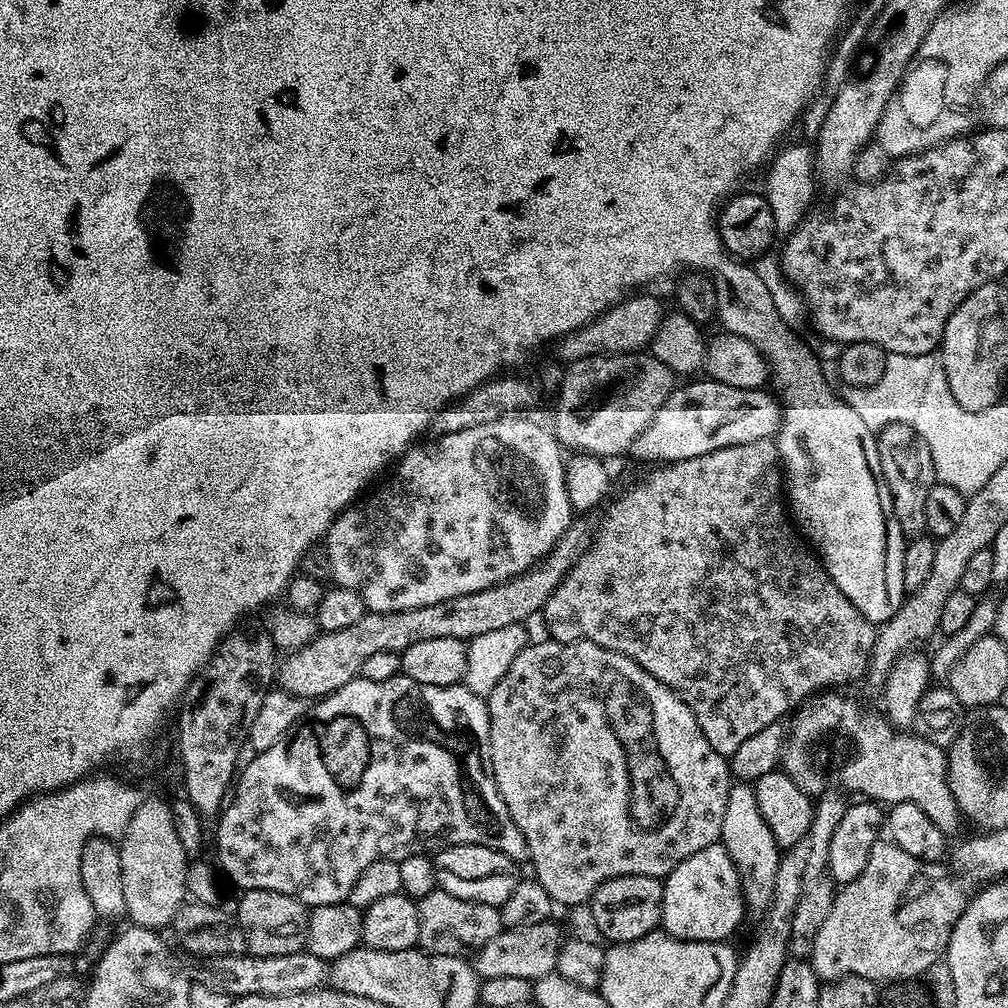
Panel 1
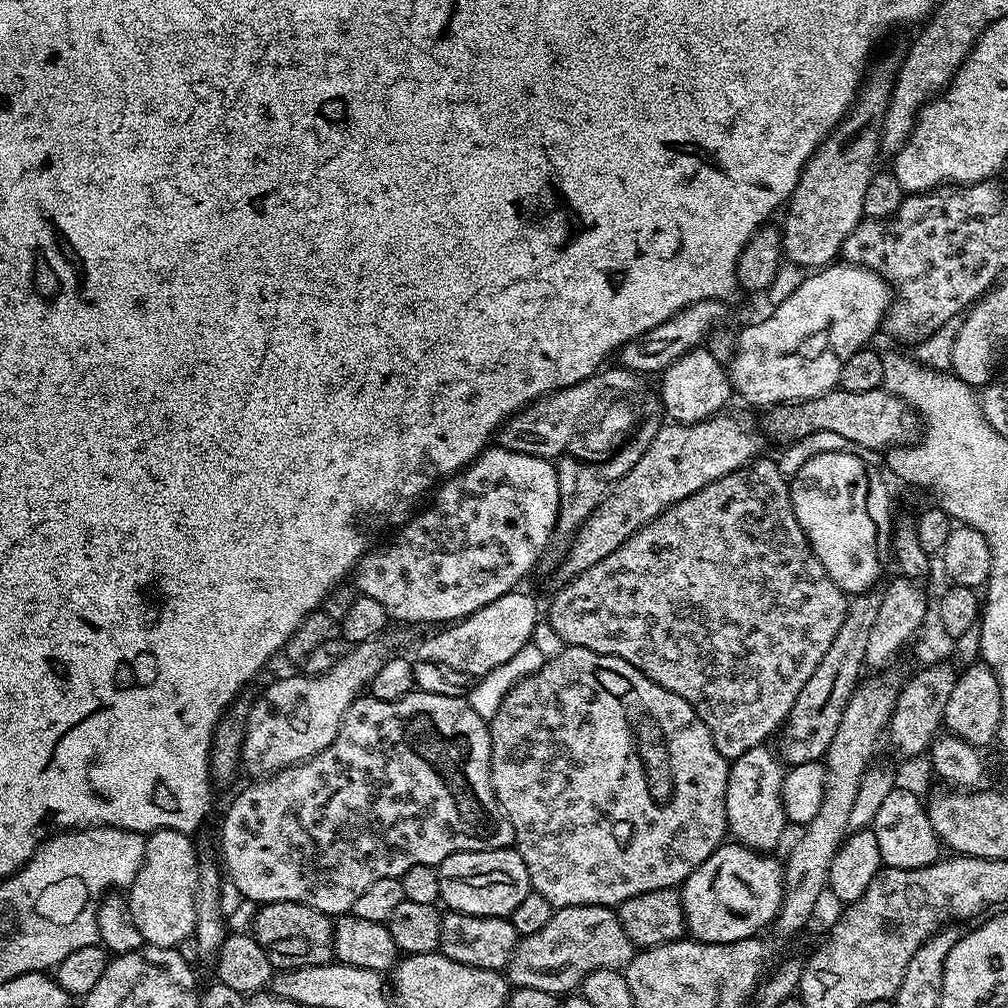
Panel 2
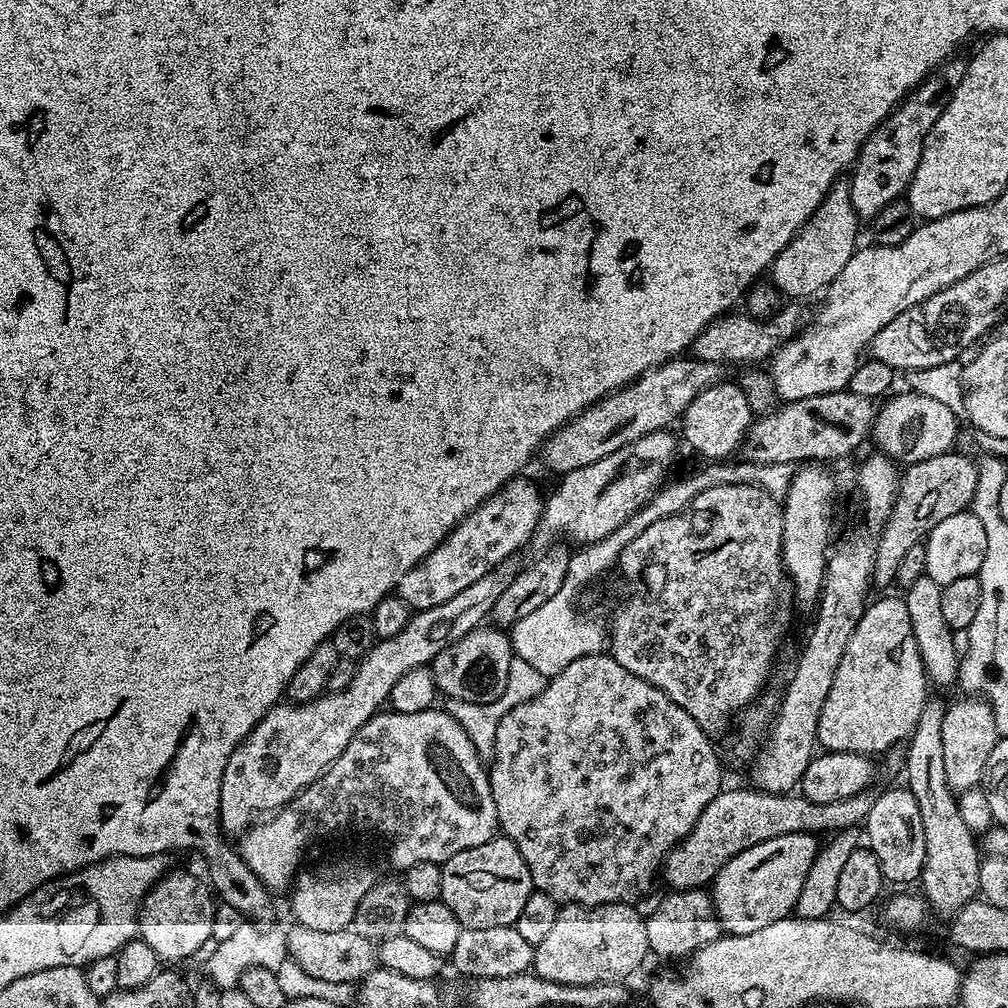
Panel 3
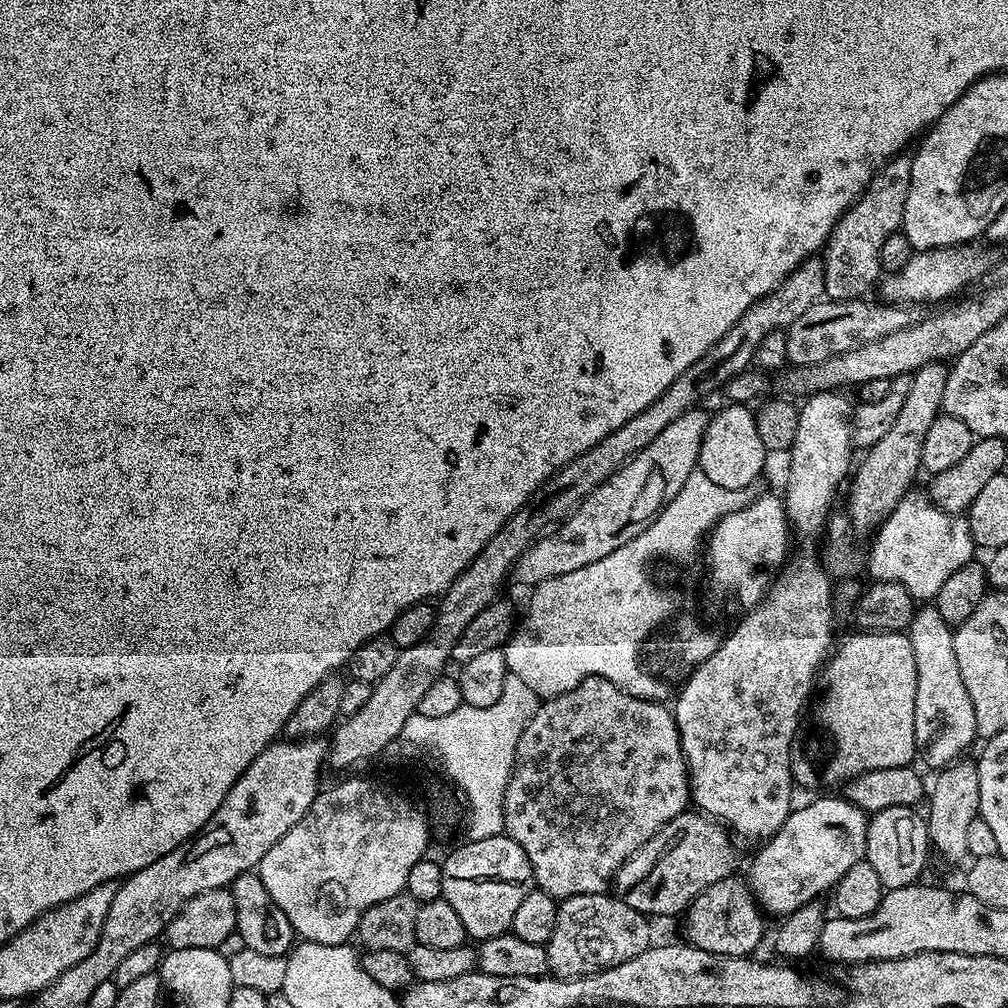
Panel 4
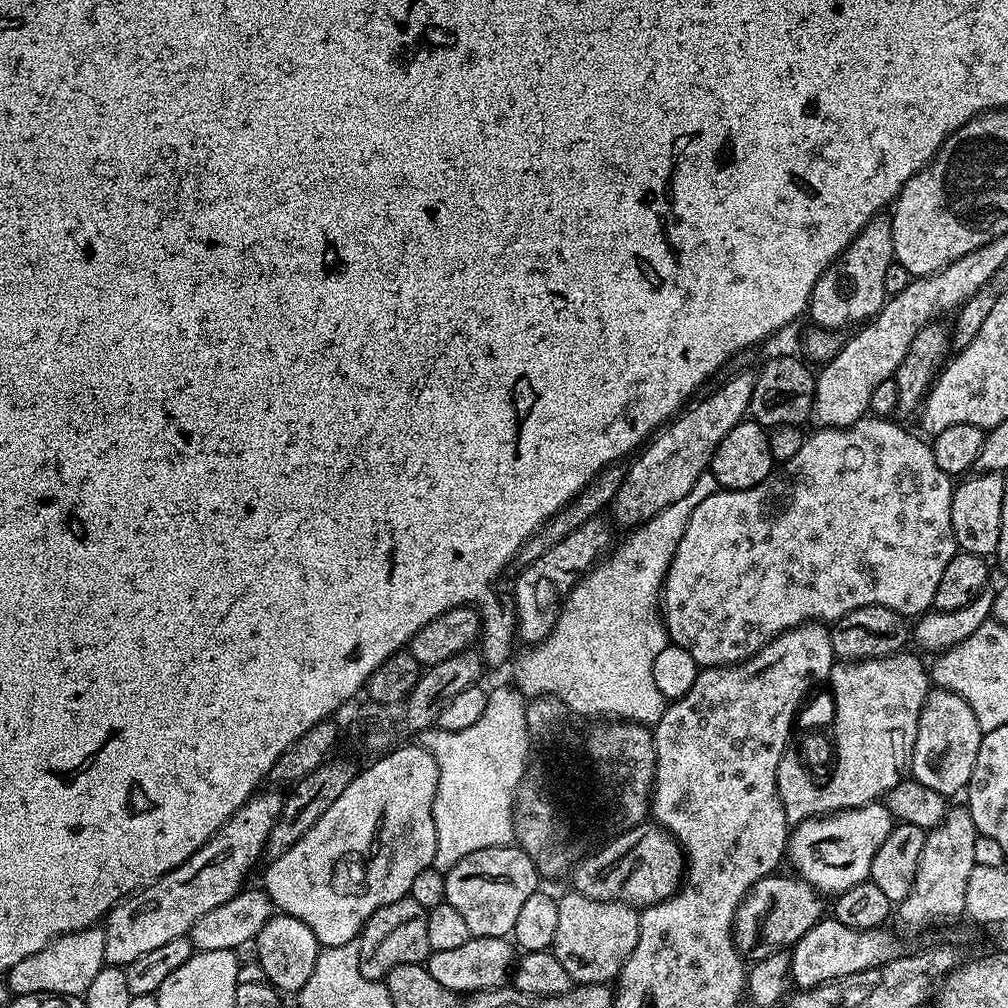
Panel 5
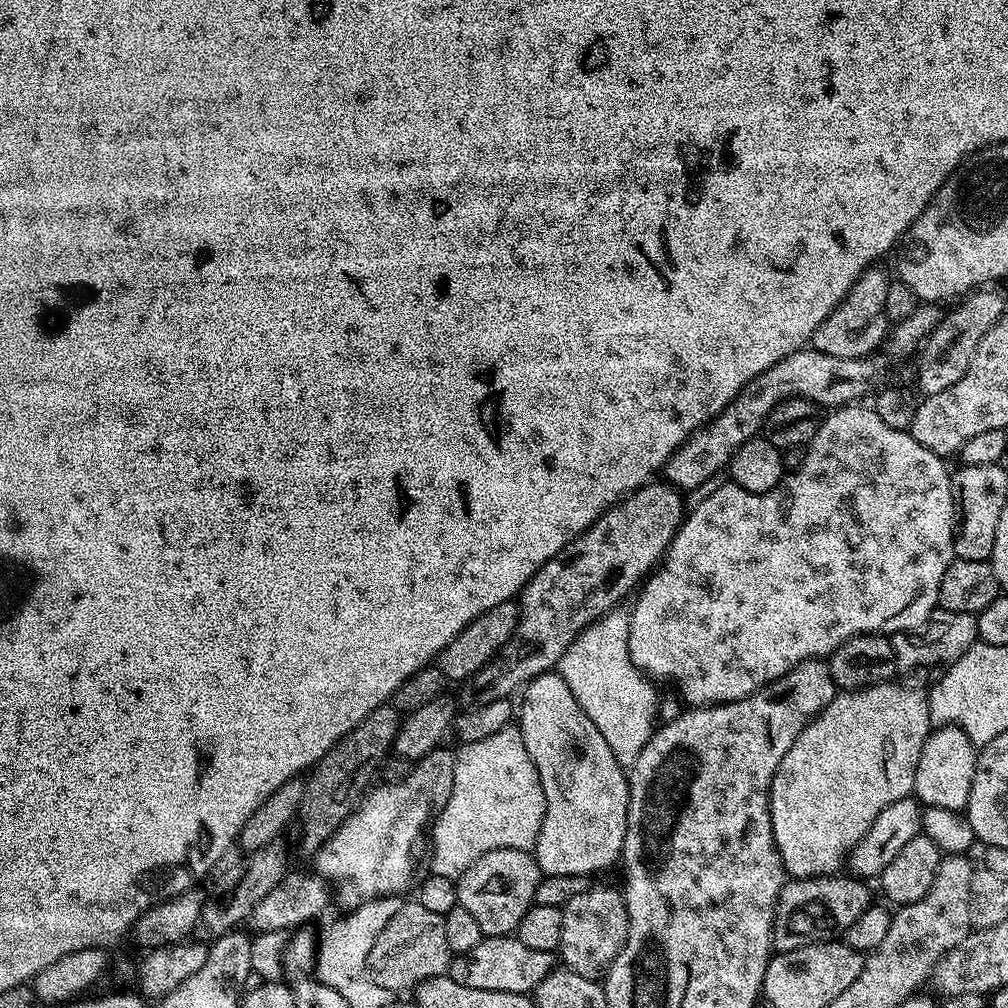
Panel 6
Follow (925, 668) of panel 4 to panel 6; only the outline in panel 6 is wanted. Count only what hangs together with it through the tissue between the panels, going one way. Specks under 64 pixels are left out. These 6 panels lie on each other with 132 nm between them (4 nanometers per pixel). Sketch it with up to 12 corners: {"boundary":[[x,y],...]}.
{"boundary":[[937,727],[922,746],[915,799],[963,813],[977,745]]}

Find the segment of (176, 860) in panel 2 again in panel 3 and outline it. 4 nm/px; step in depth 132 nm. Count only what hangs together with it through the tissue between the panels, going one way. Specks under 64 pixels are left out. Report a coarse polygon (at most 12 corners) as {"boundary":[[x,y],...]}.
{"boundary":[[169,871],[140,906],[138,936],[161,962],[212,940],[209,885]]}

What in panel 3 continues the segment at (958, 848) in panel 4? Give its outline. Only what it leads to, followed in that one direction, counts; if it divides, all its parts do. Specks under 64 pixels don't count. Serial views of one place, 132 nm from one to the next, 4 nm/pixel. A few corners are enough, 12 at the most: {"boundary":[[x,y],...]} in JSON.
{"boundary":[[983,698],[947,705],[946,782],[956,794],[985,779],[1001,734]]}

